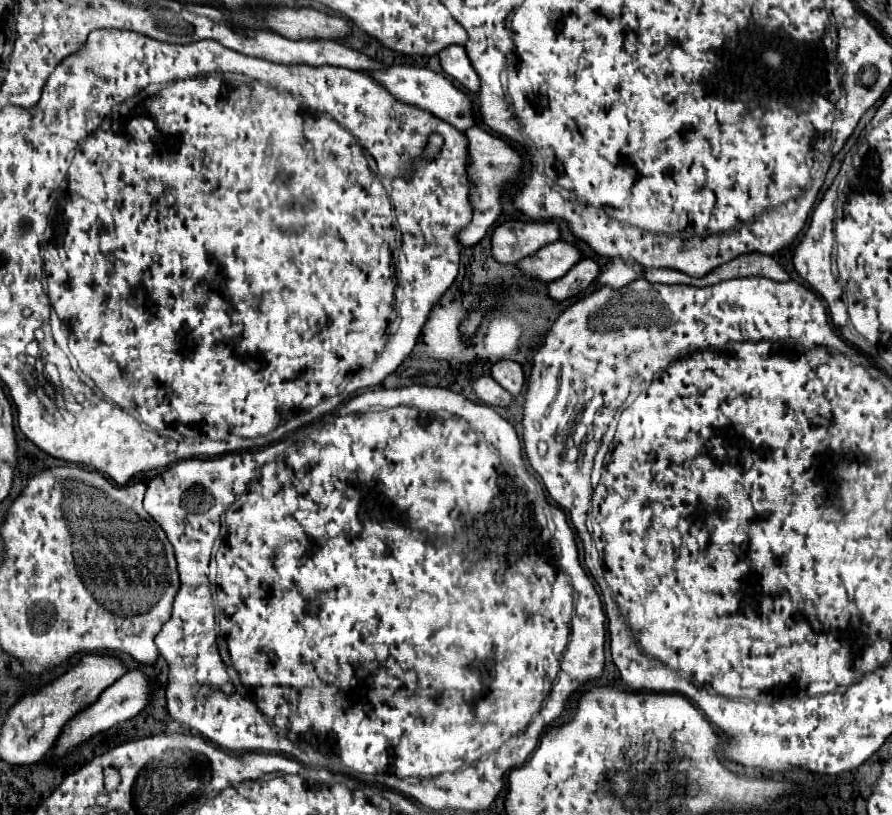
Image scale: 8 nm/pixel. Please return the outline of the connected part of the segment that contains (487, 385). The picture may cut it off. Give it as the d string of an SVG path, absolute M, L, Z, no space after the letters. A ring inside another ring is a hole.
M480 377L474 381L474 391L476 395L494 407L508 407L514 399L512 393L508 393L500 383L496 383L492 377Z

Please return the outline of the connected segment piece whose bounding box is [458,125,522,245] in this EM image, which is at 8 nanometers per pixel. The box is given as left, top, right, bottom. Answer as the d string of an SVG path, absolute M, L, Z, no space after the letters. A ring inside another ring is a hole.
M472 127L466 131L468 135L468 153L470 153L470 167L472 167L472 181L474 181L474 191L472 191L472 205L474 205L474 219L472 223L458 235L460 245L474 245L478 243L486 231L498 221L502 215L502 191L510 187L522 167L522 157L520 153L502 137L488 133L482 127Z

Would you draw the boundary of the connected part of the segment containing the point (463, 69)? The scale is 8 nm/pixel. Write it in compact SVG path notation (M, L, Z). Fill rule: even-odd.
M450 45L444 51L438 53L442 69L456 79L460 85L464 85L468 91L478 93L480 91L480 77L472 69L472 61L466 55L466 49L462 45Z

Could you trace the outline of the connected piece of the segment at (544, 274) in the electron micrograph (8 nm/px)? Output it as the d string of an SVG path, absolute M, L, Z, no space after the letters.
M554 241L538 249L538 253L522 259L518 265L532 277L538 277L542 281L556 281L564 277L580 259L582 253L572 243Z

